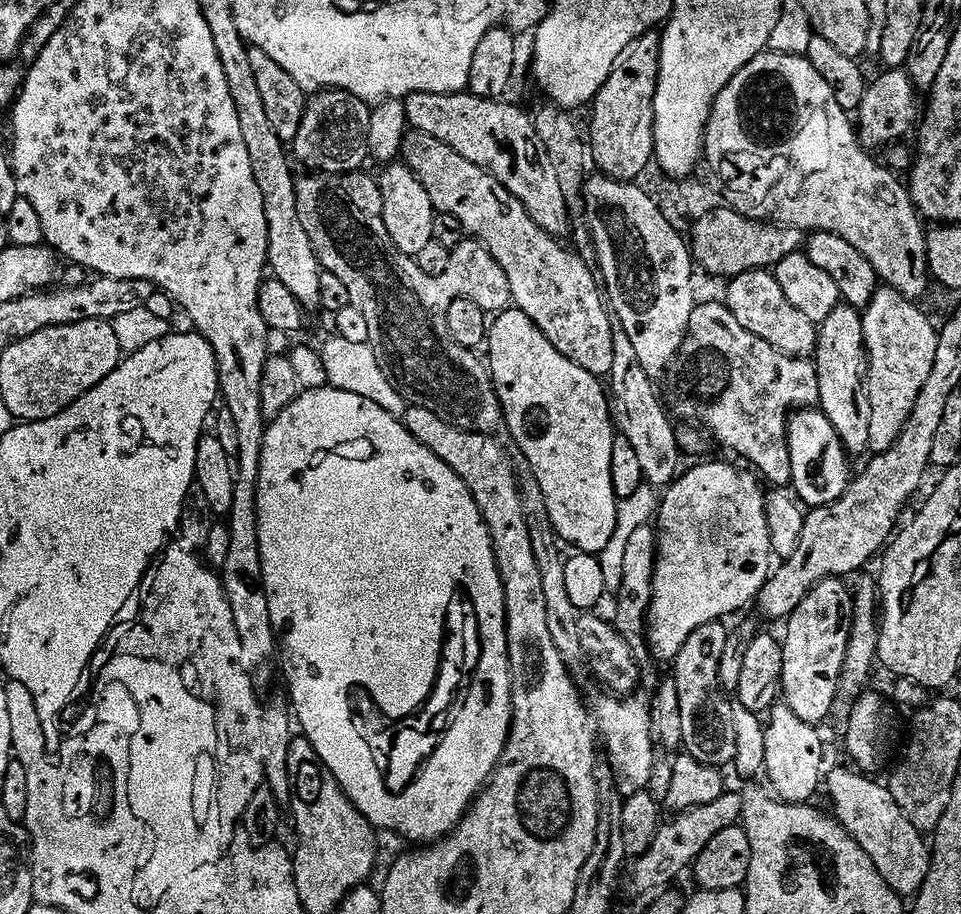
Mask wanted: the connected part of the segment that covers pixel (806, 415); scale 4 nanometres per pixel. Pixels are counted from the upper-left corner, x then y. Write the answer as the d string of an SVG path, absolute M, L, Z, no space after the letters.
M797 410L788 418L788 449L792 467L791 491L801 505L809 509L833 504L846 494L854 479L854 471L848 465L850 459L843 442L838 438L838 430L830 426L819 410Z

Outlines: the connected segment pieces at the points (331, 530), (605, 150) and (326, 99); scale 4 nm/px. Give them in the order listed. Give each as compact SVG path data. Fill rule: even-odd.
M327 386L324 388L301 391L299 397L291 402L278 416L267 425L264 431L264 445L262 446L262 462L260 463L260 490L258 500L258 542L262 550L262 574L266 586L266 598L270 602L270 622L275 626L279 639L282 641L282 652L288 655L292 663L292 677L288 684L292 687L292 704L294 720L302 731L303 739L309 740L318 754L318 758L330 769L340 783L340 789L348 795L348 800L364 817L372 823L373 829L385 828L388 832L400 831L408 840L417 840L420 846L428 846L439 842L450 835L461 820L468 814L468 809L476 803L476 797L484 791L493 772L500 765L504 748L508 744L508 735L512 729L512 706L514 703L513 672L511 656L508 653L507 624L508 598L504 595L504 579L500 577L500 567L496 565L496 551L490 538L490 530L462 478L438 458L410 430L404 425L403 419L390 415L382 406L374 406L370 398L362 398L359 394L350 394L346 390ZM459 585L465 585L475 597L478 605L479 620L486 630L485 665L482 666L481 678L476 681L476 695L470 702L456 702L456 690L440 688L440 690L426 690L426 682L432 671L435 671L436 651L438 651L438 625L444 623L444 608L447 600L454 595ZM368 684L378 698L382 698L385 707L395 712L408 709L420 710L420 700L426 692L438 692L442 704L448 702L450 706L450 728L444 739L444 748L438 754L454 754L454 762L448 764L438 780L438 790L432 798L420 798L418 791L405 792L401 801L392 800L388 792L384 792L384 784L380 784L377 763L371 758L358 754L358 745L354 742L352 720L348 720L348 688L351 685Z
M649 34L637 40L627 52L624 53L622 59L614 66L614 70L610 74L610 78L606 78L606 82L602 86L602 90L598 93L595 100L590 105L592 111L592 132L590 128L590 139L592 141L592 153L594 154L594 162L596 163L596 172L601 176L608 176L612 180L623 180L625 182L636 182L641 178L640 175L648 168L648 163L653 163L656 154L656 143L654 142L654 96L658 90L658 70L660 69L660 41L661 37L656 34Z
M325 90L315 93L305 103L304 118L302 126L294 141L294 156L297 161L301 160L305 164L305 169L316 174L327 174L339 176L346 172L359 172L365 167L364 163L369 163L369 143L370 122L373 109L360 101L354 94L339 90Z

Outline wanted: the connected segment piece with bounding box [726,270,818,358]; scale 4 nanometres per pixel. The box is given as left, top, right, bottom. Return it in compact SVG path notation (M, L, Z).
M771 271L743 272L731 277L727 284L726 303L730 314L734 314L739 324L750 330L750 334L758 334L758 338L770 342L770 346L787 356L808 358L815 353L818 325L810 322L802 310L794 310L794 306L786 302L786 294L782 294L782 286L778 286Z

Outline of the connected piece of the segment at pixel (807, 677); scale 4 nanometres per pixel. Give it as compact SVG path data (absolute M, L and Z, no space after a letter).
M840 578L818 582L818 586L814 586L806 594L806 598L803 598L798 608L786 620L788 629L785 630L785 637L783 636L782 640L784 661L780 691L783 703L793 708L803 720L811 721L813 718L817 721L824 720L828 716L828 711L837 707L838 682L842 678L842 666L846 666L846 646L850 646L850 630L856 609L853 589L847 588L844 584L847 583Z

